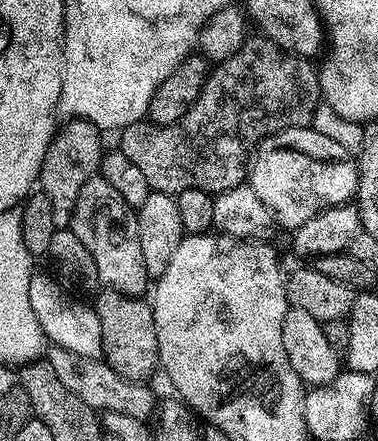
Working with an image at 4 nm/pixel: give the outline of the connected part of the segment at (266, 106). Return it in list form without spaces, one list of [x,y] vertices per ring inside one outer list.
[[[250,37],[245,40],[245,43],[239,49],[239,53],[231,53],[231,57],[227,57],[227,61],[216,64],[210,70],[207,81],[203,85],[203,89],[199,93],[195,105],[191,105],[191,109],[187,109],[187,113],[178,123],[172,123],[166,127],[158,127],[156,125],[134,125],[132,127],[126,127],[119,135],[119,138],[121,138],[119,149],[143,172],[143,177],[147,177],[149,188],[155,191],[161,191],[164,195],[175,197],[179,193],[183,193],[183,189],[203,189],[210,193],[220,193],[232,187],[237,187],[241,183],[246,182],[247,164],[251,159],[251,152],[262,139],[265,139],[268,135],[274,135],[292,127],[303,127],[312,124],[313,112],[319,106],[319,96],[321,93],[321,86],[317,80],[318,74],[318,68],[310,60],[301,59],[298,55],[289,55],[282,47],[275,45],[271,40],[264,37]]]

